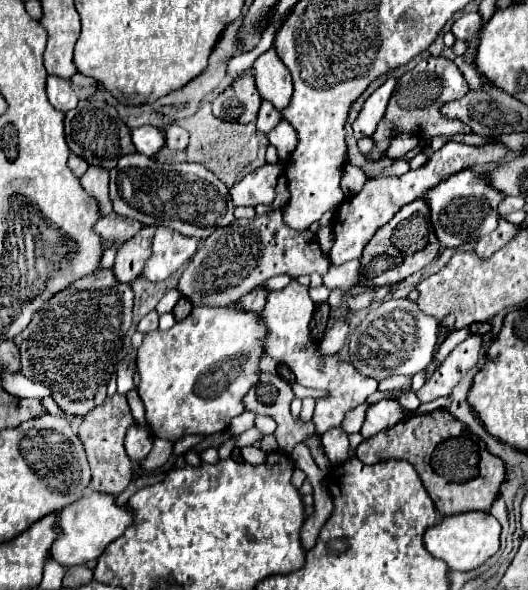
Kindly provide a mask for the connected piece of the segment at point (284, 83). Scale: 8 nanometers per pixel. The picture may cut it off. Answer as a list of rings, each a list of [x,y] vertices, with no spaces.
[[[275,48],[267,50],[255,60],[253,76],[255,76],[255,84],[257,84],[261,98],[273,104],[277,112],[283,112],[291,102],[293,82],[291,82],[289,70],[277,58]]]

